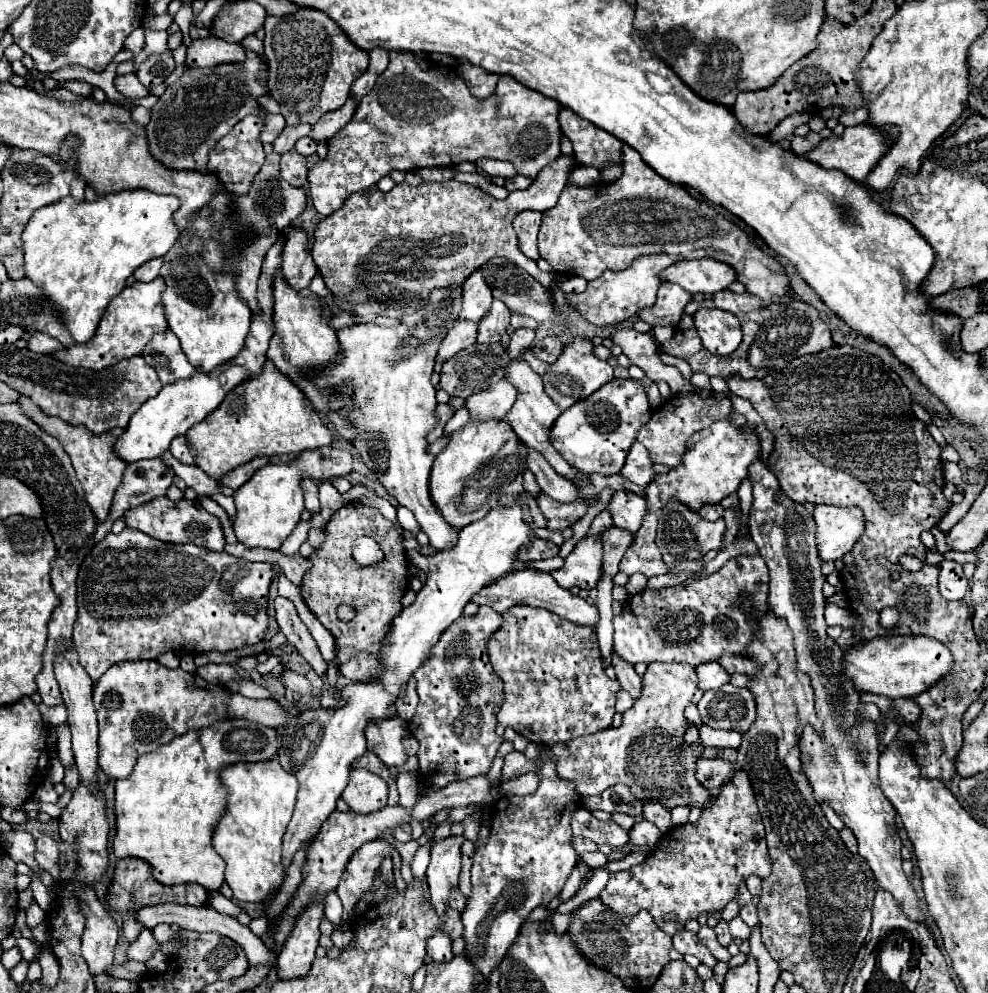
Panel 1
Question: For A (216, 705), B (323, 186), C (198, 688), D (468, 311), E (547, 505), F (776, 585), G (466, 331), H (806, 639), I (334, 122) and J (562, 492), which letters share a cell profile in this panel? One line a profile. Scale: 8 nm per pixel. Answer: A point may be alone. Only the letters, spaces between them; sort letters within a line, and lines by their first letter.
A C
B
D
E
F H
G
I
J

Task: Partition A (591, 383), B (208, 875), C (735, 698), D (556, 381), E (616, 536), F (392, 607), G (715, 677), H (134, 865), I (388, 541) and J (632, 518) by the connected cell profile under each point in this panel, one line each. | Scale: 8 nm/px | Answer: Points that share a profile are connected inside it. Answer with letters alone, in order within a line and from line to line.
A D
B
C
E
F I
G
H
J

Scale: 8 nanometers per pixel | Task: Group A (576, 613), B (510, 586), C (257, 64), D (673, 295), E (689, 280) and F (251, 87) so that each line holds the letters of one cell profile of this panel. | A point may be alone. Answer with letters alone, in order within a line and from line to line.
A B
C F
D
E

